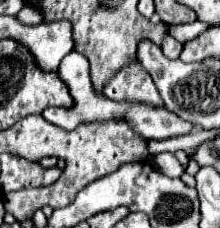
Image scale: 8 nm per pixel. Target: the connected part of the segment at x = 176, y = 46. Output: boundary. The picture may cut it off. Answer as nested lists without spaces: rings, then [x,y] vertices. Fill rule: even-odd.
[[[165,34],[165,40],[163,40],[161,46],[163,46],[163,52],[165,52],[167,58],[179,58],[179,52],[183,48],[183,44],[177,42],[171,34]]]

